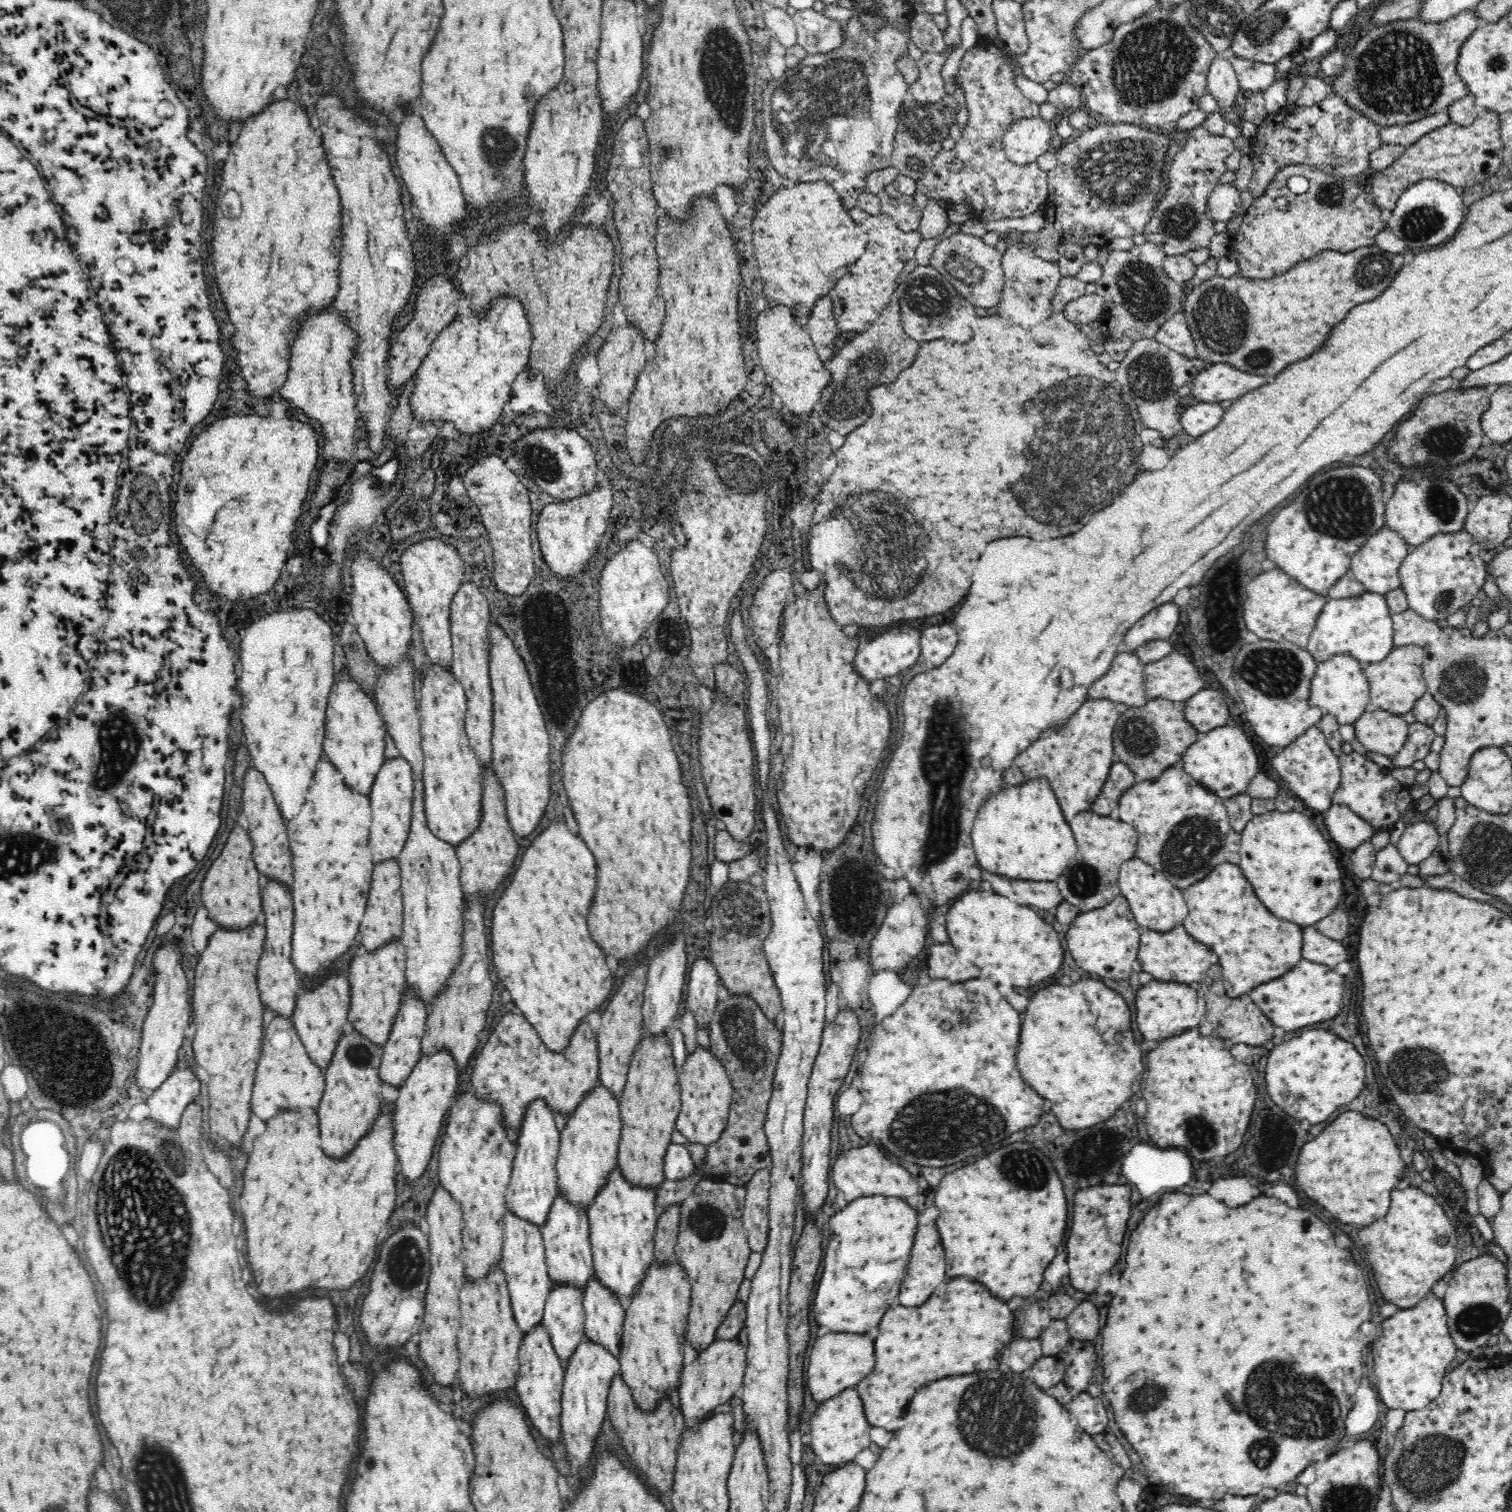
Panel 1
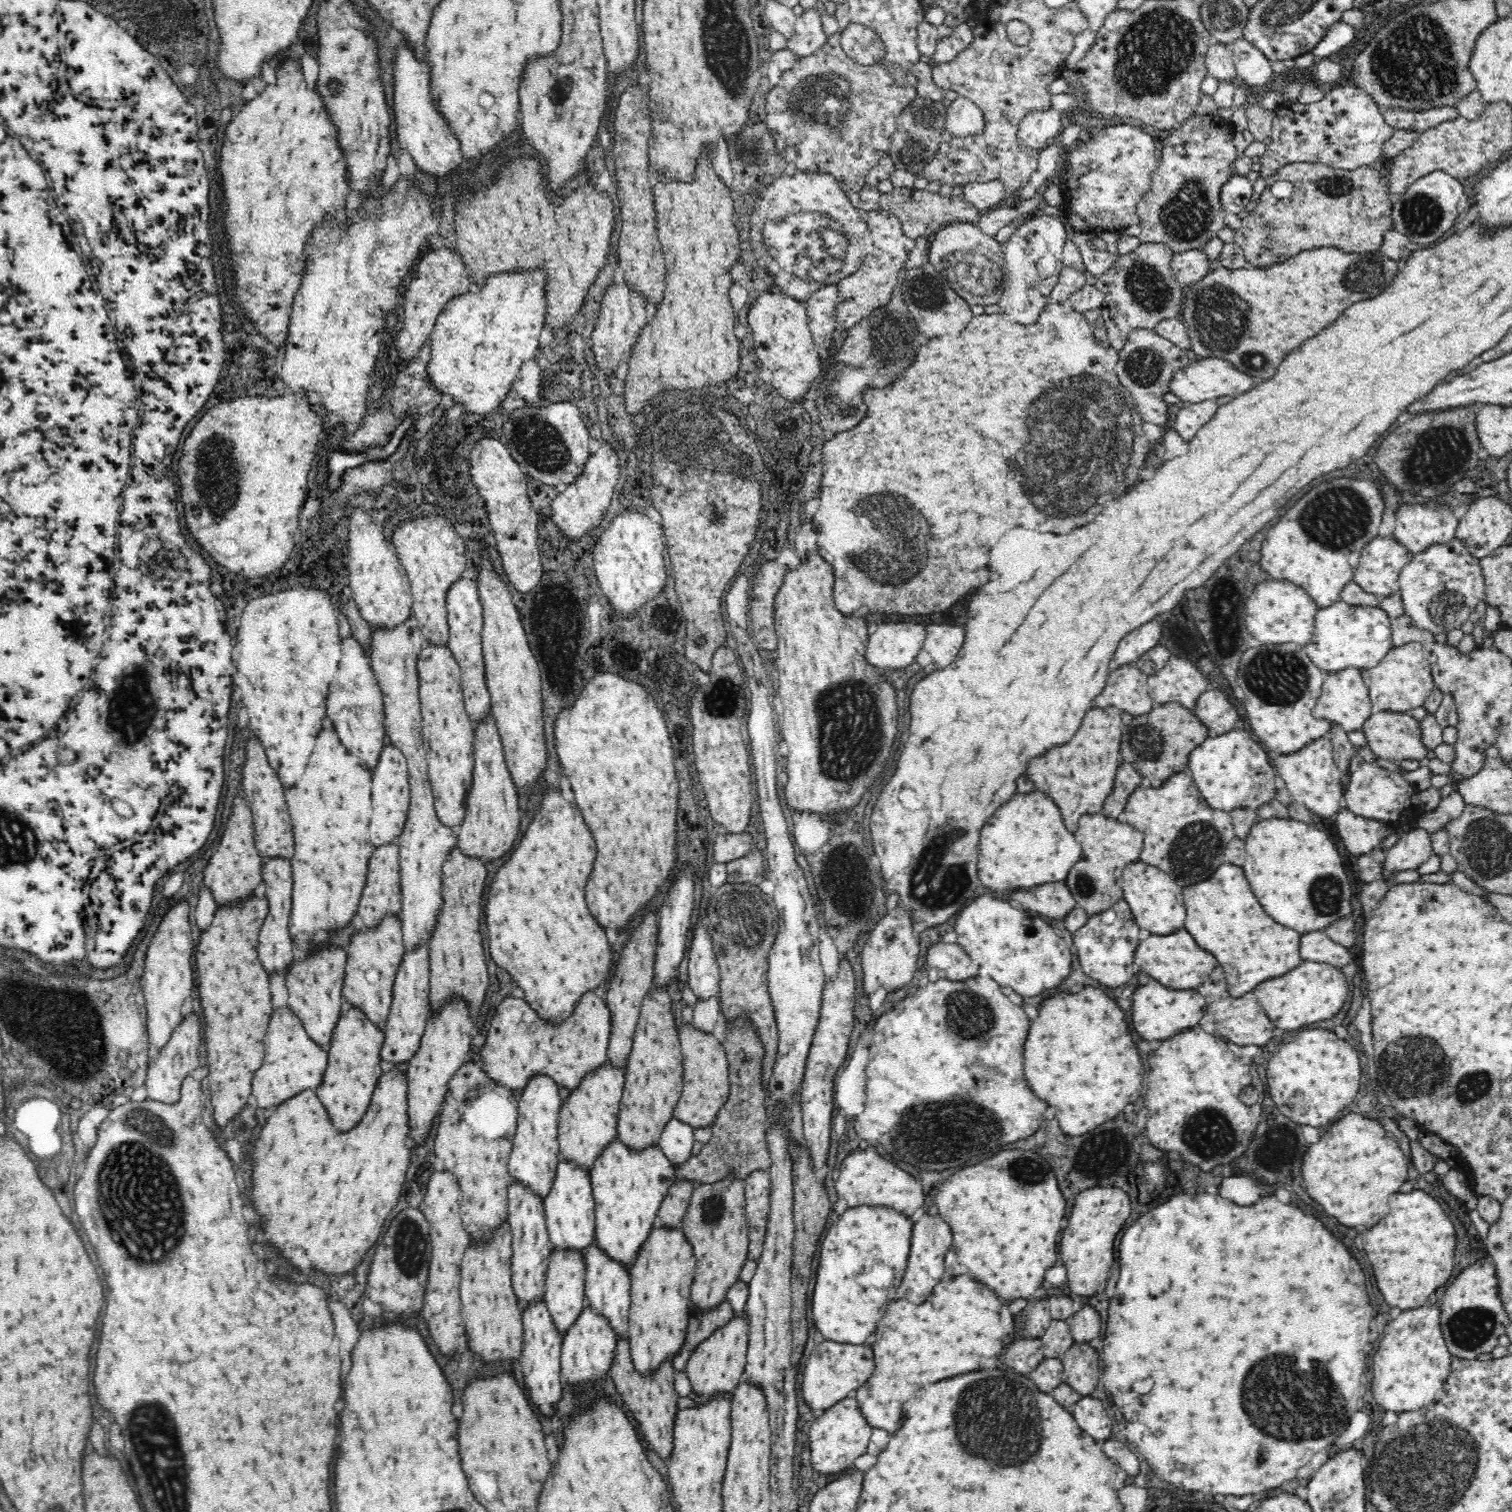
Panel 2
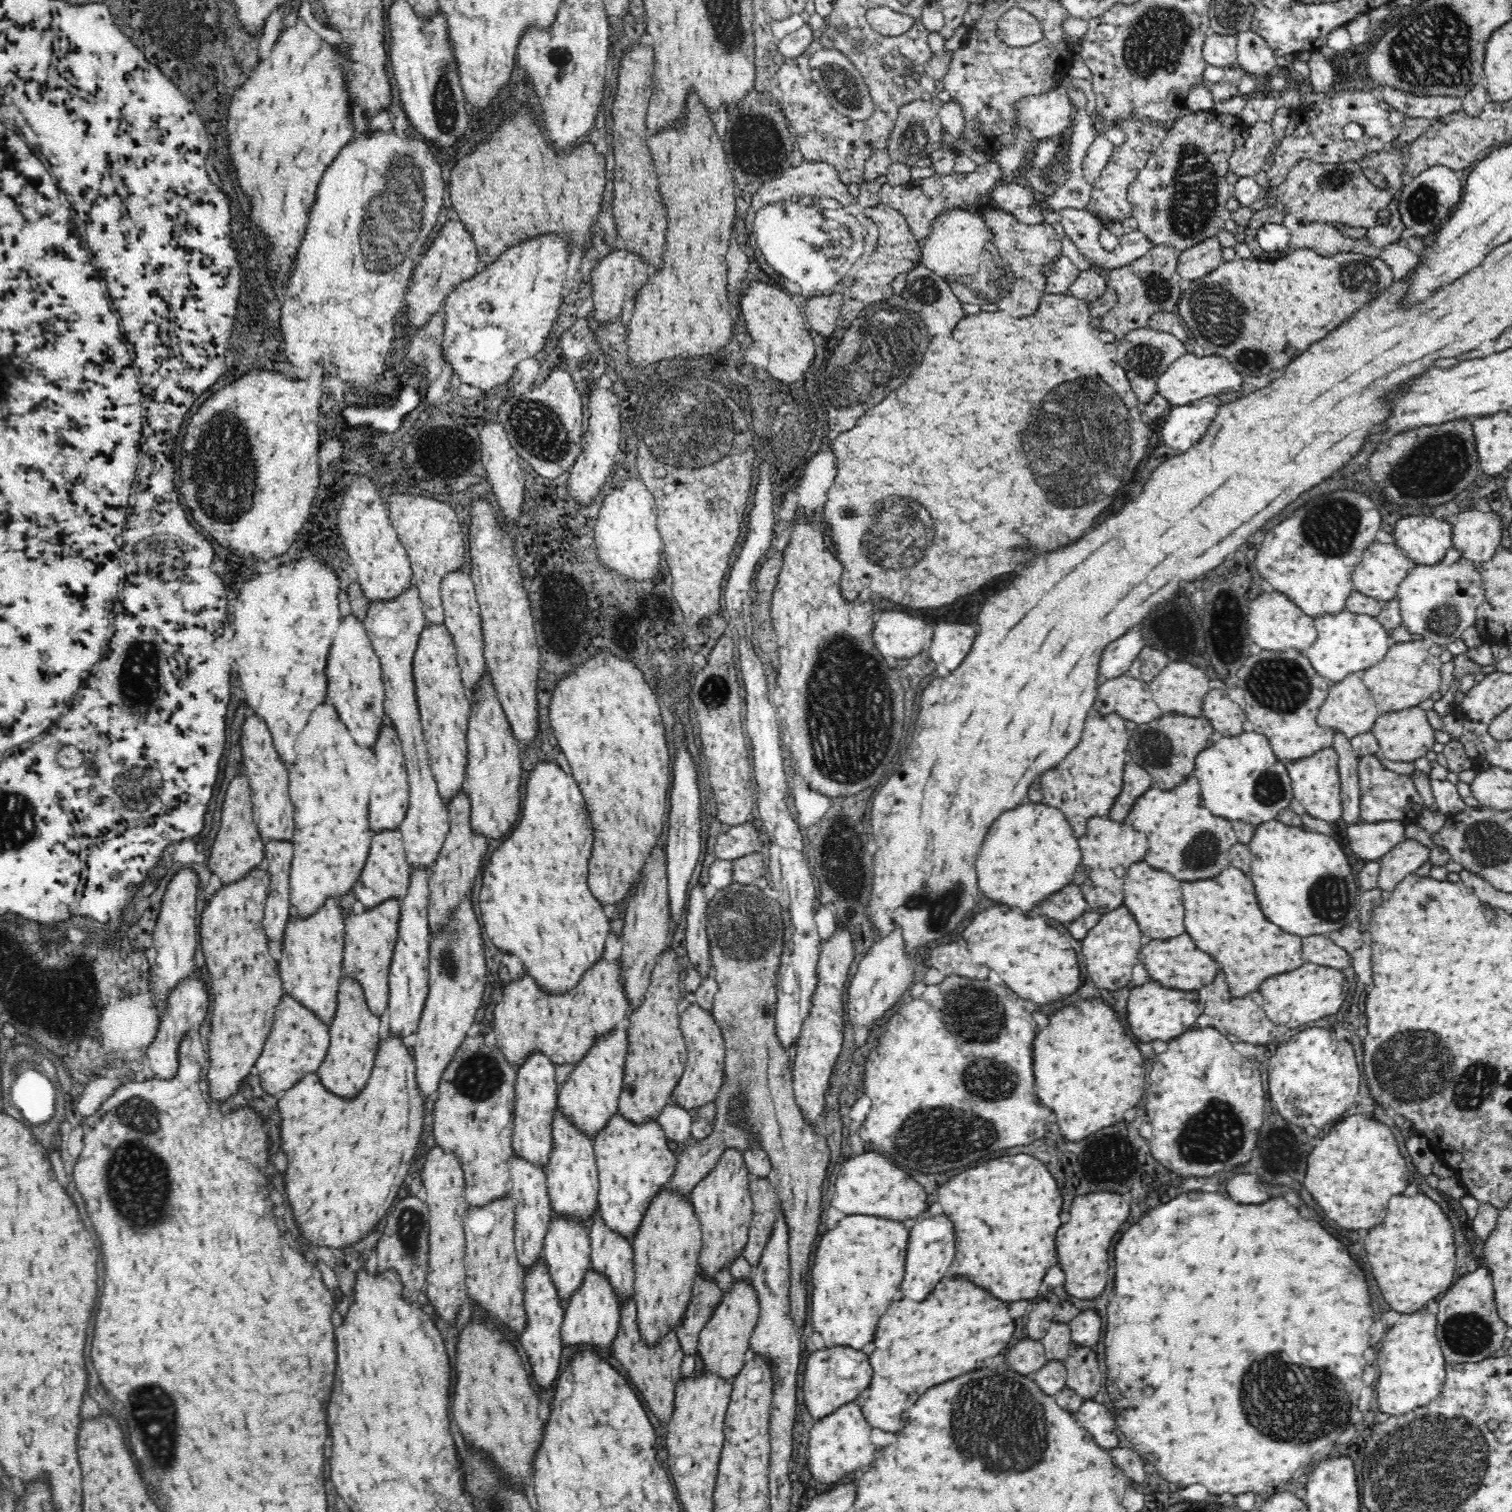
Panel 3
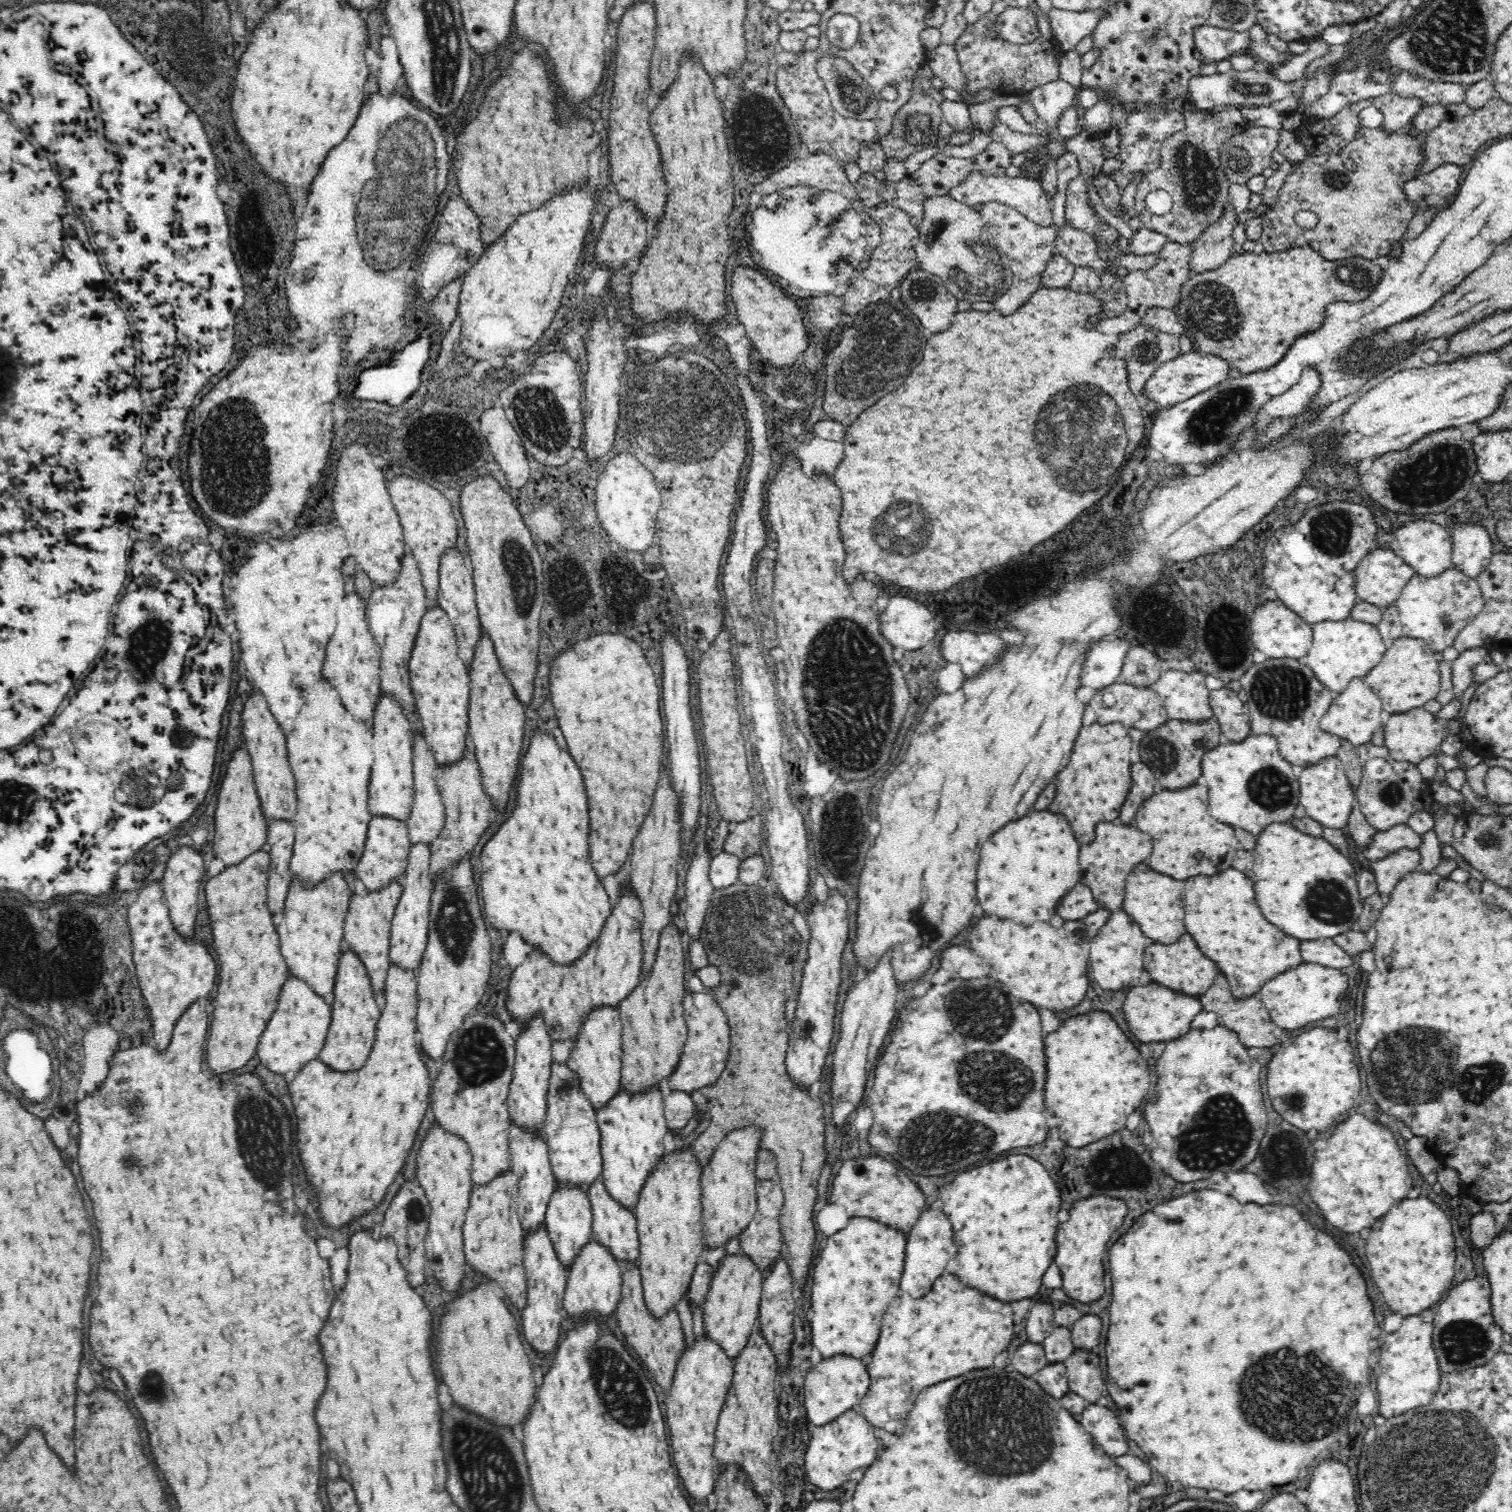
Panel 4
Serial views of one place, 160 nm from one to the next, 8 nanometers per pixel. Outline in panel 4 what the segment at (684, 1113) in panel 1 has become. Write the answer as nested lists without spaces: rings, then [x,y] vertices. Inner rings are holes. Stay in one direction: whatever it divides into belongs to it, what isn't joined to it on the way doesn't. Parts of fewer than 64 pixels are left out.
[[[690,992],[684,997],[684,1018],[687,1023],[687,1037],[681,1048],[679,1061],[667,1078],[672,1090],[684,1089],[694,1092],[704,1085],[712,1085],[724,1070],[731,1044],[729,1018],[724,1013],[714,993]]]

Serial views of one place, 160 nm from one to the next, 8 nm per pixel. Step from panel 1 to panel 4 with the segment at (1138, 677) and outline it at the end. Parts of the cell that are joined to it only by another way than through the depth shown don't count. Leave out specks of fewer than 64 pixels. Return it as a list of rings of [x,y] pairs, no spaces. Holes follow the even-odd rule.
[[[1118,682],[1098,691],[1090,701],[1090,708],[1095,712],[1097,722],[1102,726],[1120,723],[1127,729],[1134,728],[1143,734],[1158,730],[1170,719],[1161,699],[1151,688],[1138,688]]]

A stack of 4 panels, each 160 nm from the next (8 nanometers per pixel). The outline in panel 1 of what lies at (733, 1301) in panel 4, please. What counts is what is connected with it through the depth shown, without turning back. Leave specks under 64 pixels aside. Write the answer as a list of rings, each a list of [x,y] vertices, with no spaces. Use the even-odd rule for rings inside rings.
[[[738,1337],[715,1338],[706,1348],[698,1352],[698,1357],[692,1364],[683,1367],[678,1382],[679,1406],[686,1425],[697,1423],[716,1406],[728,1402],[735,1396],[743,1383],[746,1368],[746,1346]]]

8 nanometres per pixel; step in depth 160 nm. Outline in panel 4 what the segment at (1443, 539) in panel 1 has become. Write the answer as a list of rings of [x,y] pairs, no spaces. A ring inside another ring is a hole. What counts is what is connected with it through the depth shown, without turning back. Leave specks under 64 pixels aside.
[[[1451,567],[1436,578],[1414,575],[1394,605],[1405,636],[1422,639],[1434,652],[1442,653],[1453,646],[1458,633],[1480,614],[1484,603],[1477,579]]]

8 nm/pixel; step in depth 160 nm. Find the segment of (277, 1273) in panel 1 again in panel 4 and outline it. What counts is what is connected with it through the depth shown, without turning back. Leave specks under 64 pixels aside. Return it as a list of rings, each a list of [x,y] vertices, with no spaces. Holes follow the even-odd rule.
[[[389,962],[387,978],[385,981],[384,995],[386,995],[386,1003],[384,1004],[384,1010],[379,1014],[378,1022],[375,1032],[375,1040],[373,1042],[372,1048],[368,1053],[367,1059],[364,1061],[362,1068],[357,1068],[354,1070],[346,1070],[342,1072],[342,1069],[334,1070],[330,1068],[328,1063],[324,1064],[322,1060],[318,1058],[309,1060],[298,1074],[296,1078],[292,1080],[292,1086],[290,1086],[290,1092],[292,1092],[292,1098],[294,1098],[294,1106],[296,1106],[296,1118],[298,1118],[298,1132],[300,1132],[300,1156],[304,1160],[304,1166],[308,1168],[308,1176],[314,1184],[318,1184],[320,1188],[318,1190],[318,1200],[322,1202],[320,1204],[320,1210],[326,1218],[326,1222],[330,1226],[342,1226],[346,1224],[348,1220],[360,1216],[372,1210],[386,1194],[388,1190],[388,1184],[392,1184],[394,1176],[400,1172],[400,1168],[404,1166],[404,1160],[406,1160],[406,1152],[410,1150],[410,1146],[416,1138],[416,1133],[418,1132],[422,1118],[424,1118],[424,1112],[429,1107],[431,1102],[430,1097],[430,1074],[428,1074],[428,1066],[424,1062],[424,1053],[422,1053],[422,1046],[419,1040],[419,1033],[417,1027],[417,1010],[418,1010],[418,980],[417,972],[411,970],[410,968],[405,968],[405,966],[399,966],[395,962]]]

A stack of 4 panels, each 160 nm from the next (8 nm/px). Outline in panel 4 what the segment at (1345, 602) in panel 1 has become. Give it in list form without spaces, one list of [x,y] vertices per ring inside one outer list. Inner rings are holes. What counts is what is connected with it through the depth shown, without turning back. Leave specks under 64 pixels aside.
[[[1352,618],[1341,622],[1328,621],[1311,627],[1312,646],[1308,654],[1299,660],[1300,664],[1311,668],[1326,690],[1334,695],[1344,692],[1352,679],[1362,679],[1372,668],[1378,666],[1387,650],[1377,627],[1360,623]]]

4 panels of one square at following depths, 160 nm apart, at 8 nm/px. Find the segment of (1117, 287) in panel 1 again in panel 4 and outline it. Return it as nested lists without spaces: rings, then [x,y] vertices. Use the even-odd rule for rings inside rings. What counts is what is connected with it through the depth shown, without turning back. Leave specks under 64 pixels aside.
[[[1168,241],[1164,248],[1159,250],[1158,264],[1154,268],[1146,271],[1131,271],[1122,273],[1122,282],[1120,286],[1127,293],[1127,308],[1118,317],[1110,317],[1100,324],[1100,329],[1104,334],[1119,335],[1128,332],[1135,327],[1136,323],[1142,322],[1143,316],[1148,309],[1154,307],[1175,309],[1176,304],[1181,299],[1181,290],[1184,283],[1191,276],[1190,260],[1192,260],[1194,247],[1192,243],[1180,243],[1180,241]]]

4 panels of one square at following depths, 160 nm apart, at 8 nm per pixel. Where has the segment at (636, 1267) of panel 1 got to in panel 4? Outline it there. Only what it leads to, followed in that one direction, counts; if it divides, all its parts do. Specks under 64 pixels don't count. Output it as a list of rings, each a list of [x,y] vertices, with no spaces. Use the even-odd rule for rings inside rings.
[[[660,1083],[644,1089],[644,1092],[631,1092],[622,1086],[617,1091],[616,1096],[595,1110],[601,1134],[603,1170],[600,1178],[614,1199],[632,1209],[653,1164],[664,1152],[662,1142],[669,1128]]]

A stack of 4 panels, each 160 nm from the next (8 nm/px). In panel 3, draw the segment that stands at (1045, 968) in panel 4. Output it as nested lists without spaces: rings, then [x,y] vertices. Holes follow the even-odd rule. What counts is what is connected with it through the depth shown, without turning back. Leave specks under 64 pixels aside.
[[[992,906],[988,910],[982,910],[978,912],[972,922],[966,926],[964,930],[964,940],[974,946],[974,954],[978,950],[978,960],[982,964],[990,964],[990,968],[994,968],[1000,978],[1016,992],[1020,994],[1022,998],[1030,998],[1038,1004],[1052,1004],[1052,1002],[1060,1002],[1068,996],[1072,996],[1078,986],[1080,986],[1080,966],[1078,966],[1078,954],[1072,946],[1072,940],[1068,936],[1064,936],[1062,932],[1058,932],[1056,928],[1048,926],[1046,920],[1042,918],[1026,918],[1026,916],[1020,916],[1016,910],[1010,910],[1010,908],[998,908],[998,906]]]

